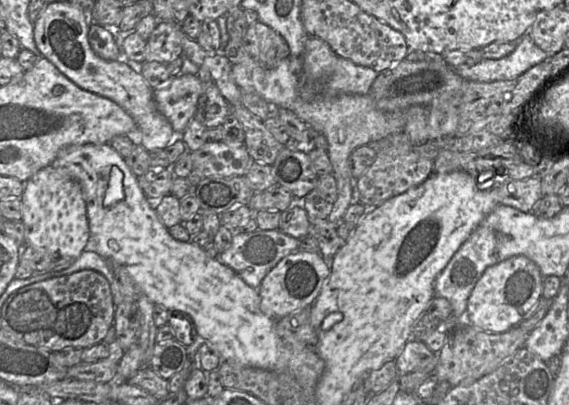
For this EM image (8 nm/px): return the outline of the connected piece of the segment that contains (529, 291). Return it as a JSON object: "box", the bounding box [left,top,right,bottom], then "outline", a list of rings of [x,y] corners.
{"box":[466,255,544,333],"outline":[[[523,255],[513,256],[488,267],[468,300],[466,321],[475,328],[504,333],[529,317],[542,299],[544,277],[538,266]]]}

